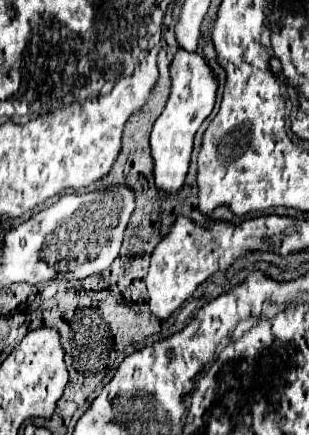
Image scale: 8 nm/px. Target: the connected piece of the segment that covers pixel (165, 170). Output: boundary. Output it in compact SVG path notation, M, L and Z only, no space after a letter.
M177 50L175 60L171 64L171 96L163 110L163 114L155 120L155 126L151 130L151 158L153 158L153 176L159 196L175 196L181 192L185 184L185 176L191 162L193 152L193 138L201 122L211 114L215 106L215 92L217 92L217 80L207 66L203 56Z

